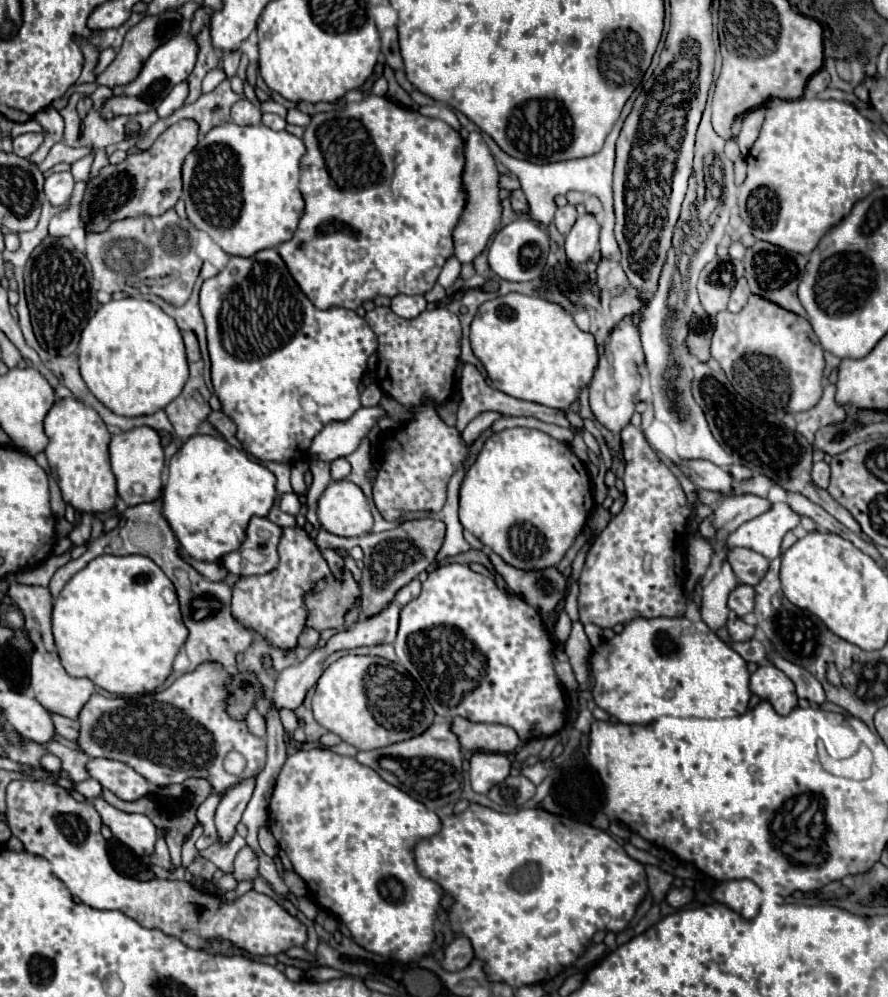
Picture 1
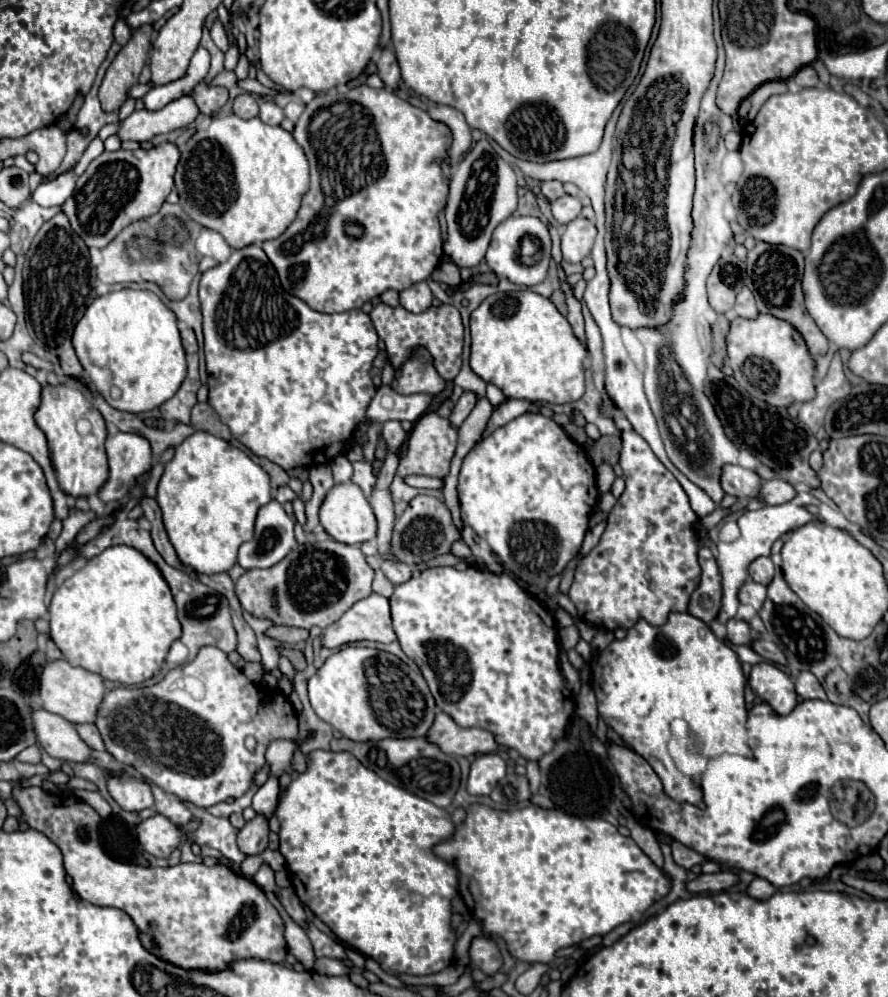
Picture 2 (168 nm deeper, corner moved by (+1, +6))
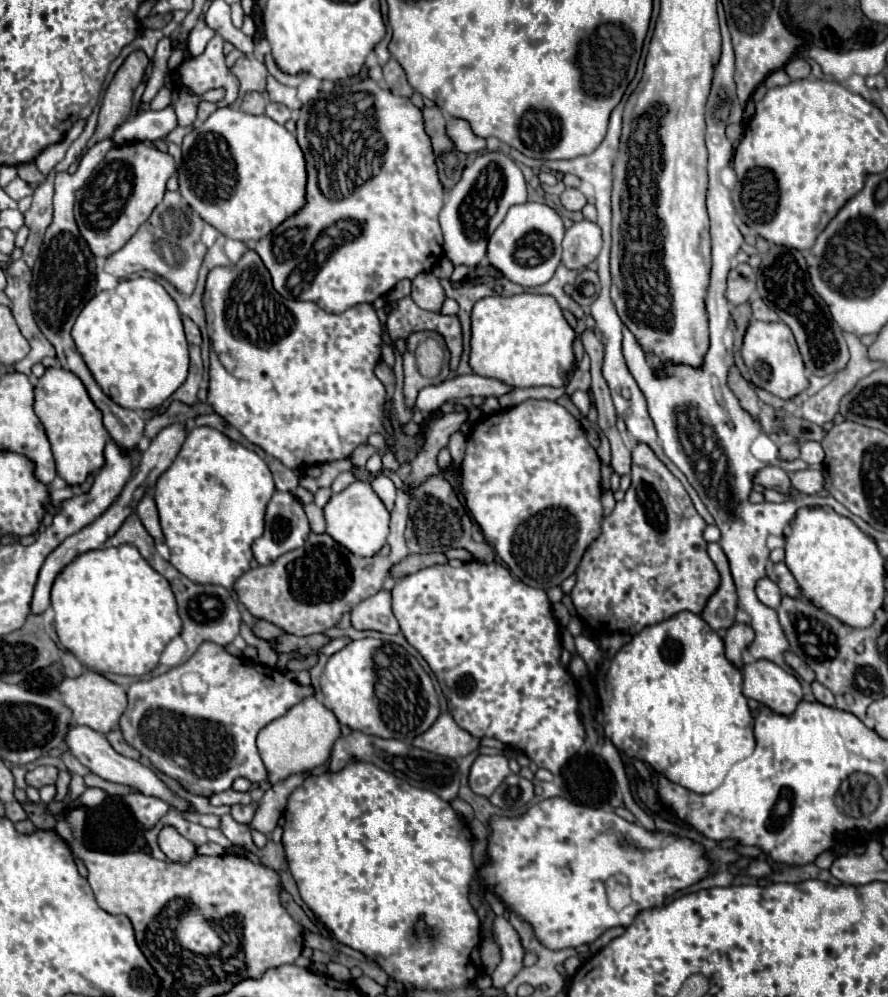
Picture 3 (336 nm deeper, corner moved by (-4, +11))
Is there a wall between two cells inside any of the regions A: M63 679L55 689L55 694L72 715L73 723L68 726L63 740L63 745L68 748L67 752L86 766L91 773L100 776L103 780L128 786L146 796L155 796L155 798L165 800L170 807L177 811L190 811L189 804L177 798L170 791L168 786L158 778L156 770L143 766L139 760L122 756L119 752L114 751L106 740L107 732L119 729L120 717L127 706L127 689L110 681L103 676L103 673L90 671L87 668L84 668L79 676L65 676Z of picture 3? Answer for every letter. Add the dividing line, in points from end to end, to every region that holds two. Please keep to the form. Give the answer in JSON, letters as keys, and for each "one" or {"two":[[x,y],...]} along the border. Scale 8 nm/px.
{"A":{"two":[[73,723],[88,725],[104,735]]}}

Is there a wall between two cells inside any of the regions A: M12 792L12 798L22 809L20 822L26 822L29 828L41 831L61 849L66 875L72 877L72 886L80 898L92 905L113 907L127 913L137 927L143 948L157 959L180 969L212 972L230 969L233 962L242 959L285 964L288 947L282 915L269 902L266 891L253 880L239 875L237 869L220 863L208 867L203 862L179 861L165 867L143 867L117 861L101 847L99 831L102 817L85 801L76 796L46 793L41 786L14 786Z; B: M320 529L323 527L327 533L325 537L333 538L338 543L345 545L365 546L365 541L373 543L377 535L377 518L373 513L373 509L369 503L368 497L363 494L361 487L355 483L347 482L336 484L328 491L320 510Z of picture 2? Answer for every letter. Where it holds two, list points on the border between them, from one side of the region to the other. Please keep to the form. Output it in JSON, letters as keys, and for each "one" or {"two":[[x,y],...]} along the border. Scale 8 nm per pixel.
{"A":"one","B":"one"}

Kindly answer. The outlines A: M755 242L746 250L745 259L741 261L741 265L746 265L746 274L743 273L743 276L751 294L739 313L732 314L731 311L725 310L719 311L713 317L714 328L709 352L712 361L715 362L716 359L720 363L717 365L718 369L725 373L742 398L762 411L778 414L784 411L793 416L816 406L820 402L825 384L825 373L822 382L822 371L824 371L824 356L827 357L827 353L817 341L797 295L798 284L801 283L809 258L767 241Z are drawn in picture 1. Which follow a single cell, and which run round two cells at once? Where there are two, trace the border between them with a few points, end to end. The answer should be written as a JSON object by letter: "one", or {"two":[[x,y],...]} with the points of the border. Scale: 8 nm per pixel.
{"A":{"two":[[751,294],[759,294],[787,310],[806,316]]}}

